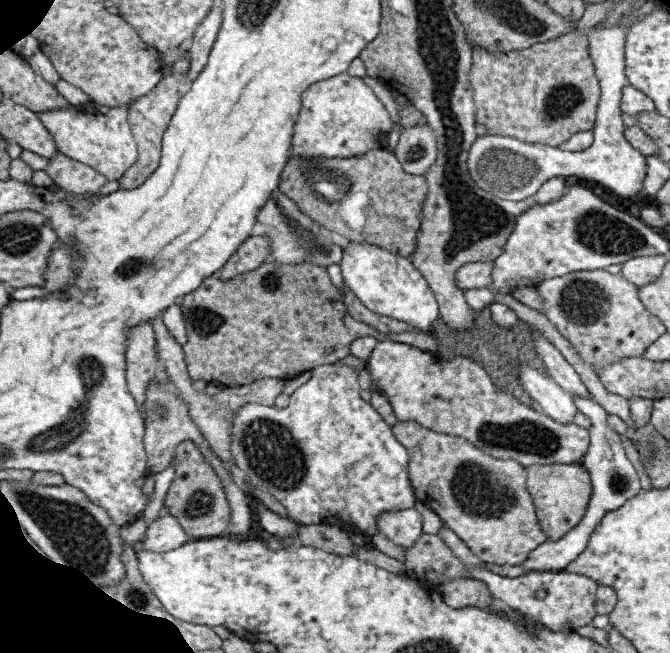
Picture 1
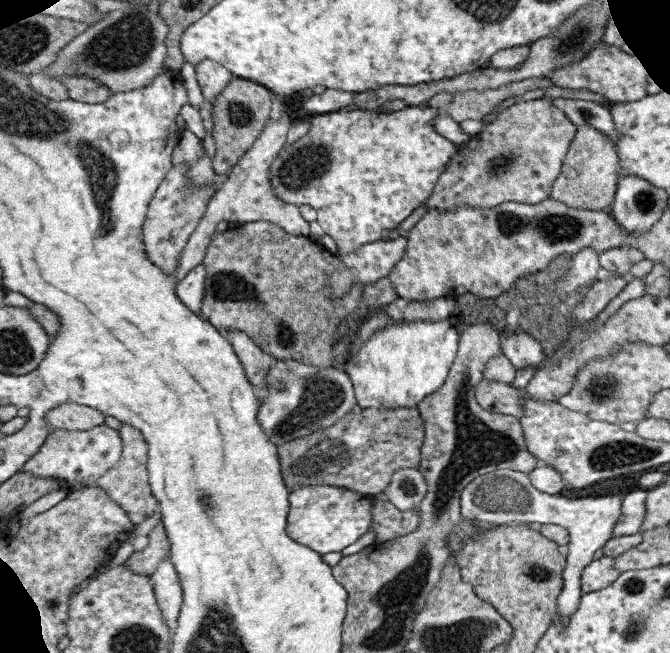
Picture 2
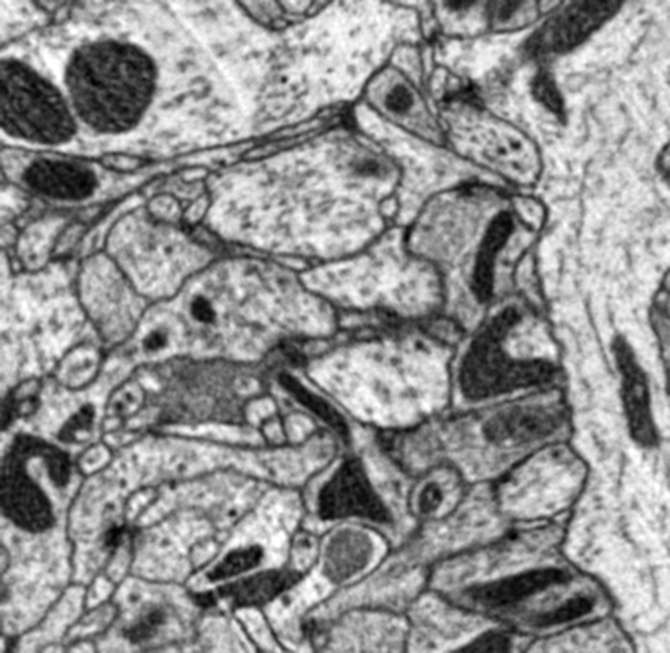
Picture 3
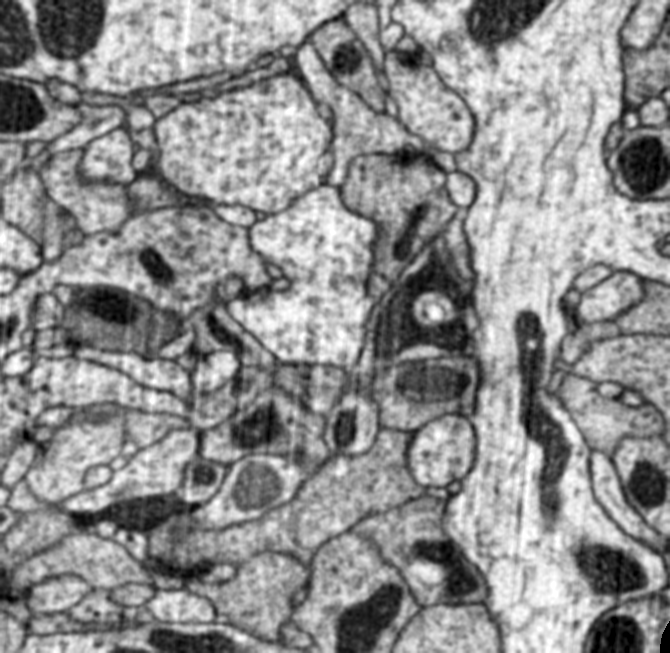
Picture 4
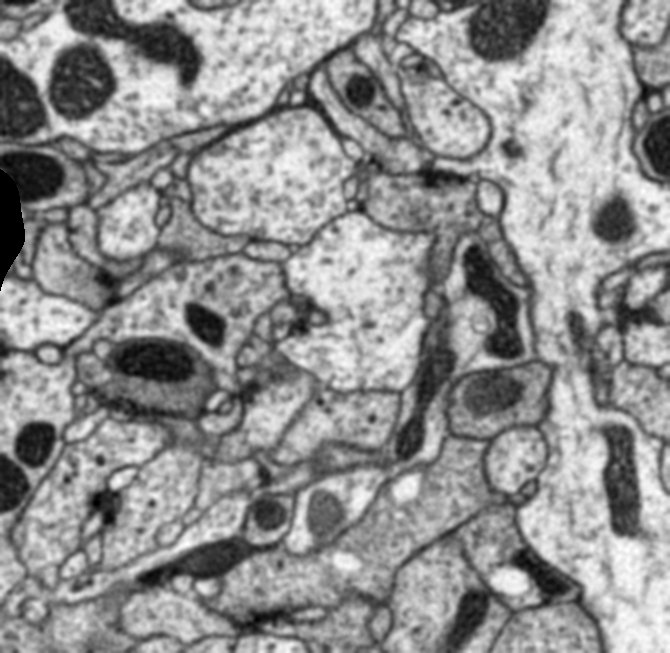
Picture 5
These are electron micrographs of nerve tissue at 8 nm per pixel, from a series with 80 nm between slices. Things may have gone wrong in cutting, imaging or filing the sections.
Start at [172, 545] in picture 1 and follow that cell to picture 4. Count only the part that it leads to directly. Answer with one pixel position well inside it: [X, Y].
[362, 19]

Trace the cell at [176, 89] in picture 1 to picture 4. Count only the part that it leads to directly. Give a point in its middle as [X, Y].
[580, 334]

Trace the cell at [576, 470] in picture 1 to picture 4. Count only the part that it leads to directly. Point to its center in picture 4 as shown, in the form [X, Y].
[24, 204]

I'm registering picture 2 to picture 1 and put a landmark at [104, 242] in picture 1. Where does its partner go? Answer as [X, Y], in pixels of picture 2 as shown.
[104, 357]

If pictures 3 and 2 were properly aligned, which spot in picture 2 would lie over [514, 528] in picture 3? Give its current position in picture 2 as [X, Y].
[360, 545]

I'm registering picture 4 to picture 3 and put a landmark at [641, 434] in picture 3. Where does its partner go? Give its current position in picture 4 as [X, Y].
[529, 415]

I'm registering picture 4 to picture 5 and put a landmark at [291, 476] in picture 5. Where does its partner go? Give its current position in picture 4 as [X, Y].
[227, 439]

